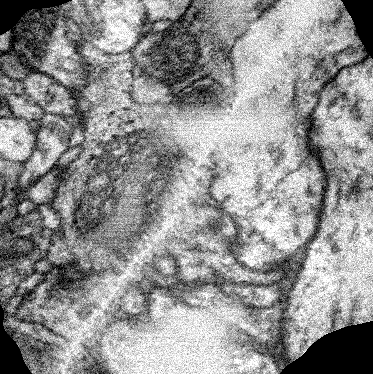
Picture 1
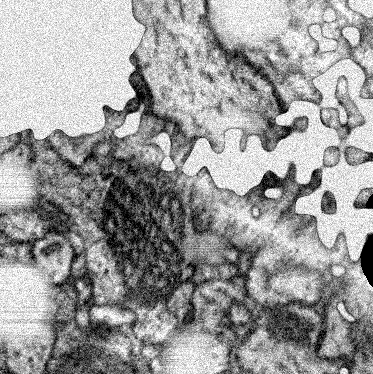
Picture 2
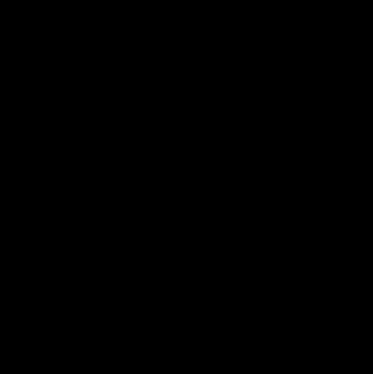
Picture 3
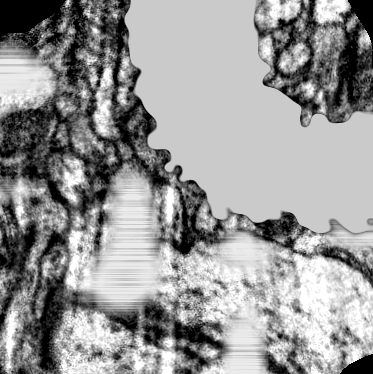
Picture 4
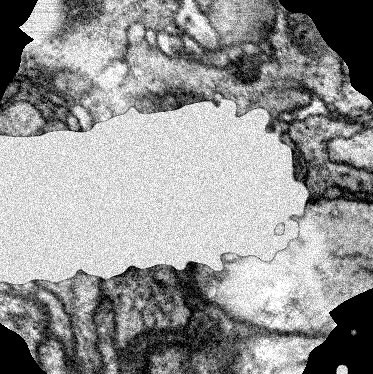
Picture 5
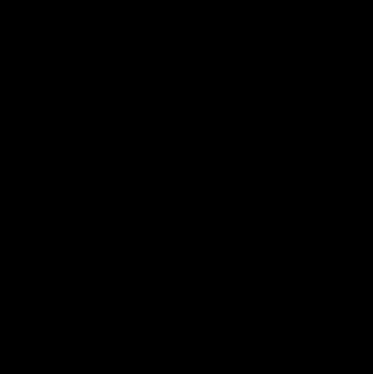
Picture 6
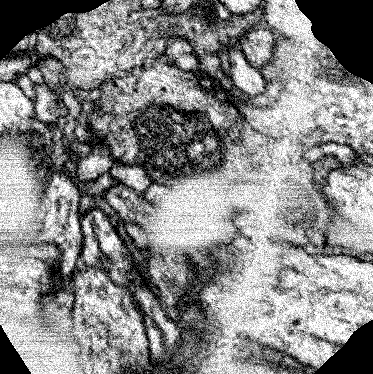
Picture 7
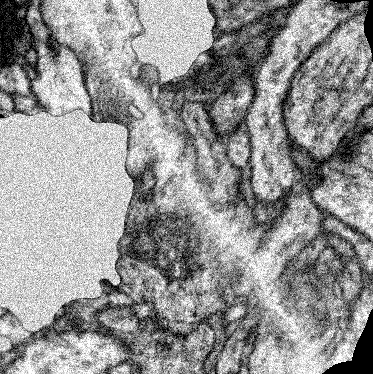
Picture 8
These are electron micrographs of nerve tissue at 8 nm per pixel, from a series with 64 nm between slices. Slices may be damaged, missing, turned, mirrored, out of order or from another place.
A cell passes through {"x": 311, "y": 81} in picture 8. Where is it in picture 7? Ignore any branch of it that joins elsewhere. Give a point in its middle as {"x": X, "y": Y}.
{"x": 107, "y": 327}

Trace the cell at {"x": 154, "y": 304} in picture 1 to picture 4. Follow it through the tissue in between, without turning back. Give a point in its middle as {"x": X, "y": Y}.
{"x": 65, "y": 170}

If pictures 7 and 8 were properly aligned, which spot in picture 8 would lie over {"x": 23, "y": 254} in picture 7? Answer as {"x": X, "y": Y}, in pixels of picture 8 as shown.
{"x": 353, "y": 214}

